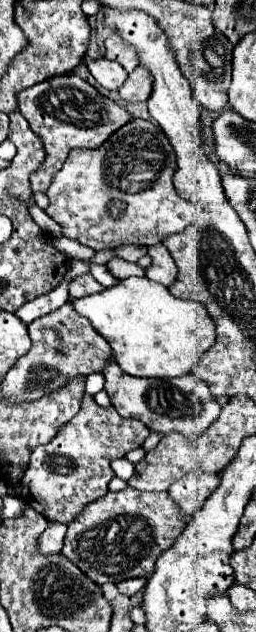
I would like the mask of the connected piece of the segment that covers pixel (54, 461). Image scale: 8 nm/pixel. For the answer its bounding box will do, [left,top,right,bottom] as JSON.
[20,394,150,524]

